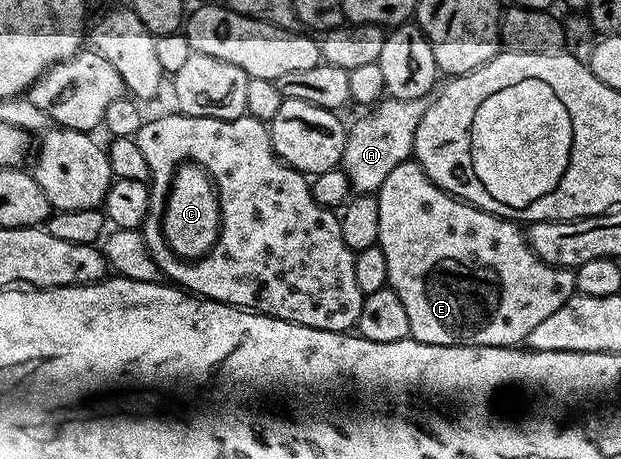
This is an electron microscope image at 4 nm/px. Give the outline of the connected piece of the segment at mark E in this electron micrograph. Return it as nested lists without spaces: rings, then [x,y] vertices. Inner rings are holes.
[[[414,160],[397,164],[397,168],[393,168],[389,176],[385,176],[385,184],[381,184],[377,197],[381,212],[381,228],[377,245],[381,248],[381,252],[385,252],[385,261],[389,267],[387,284],[397,296],[397,300],[401,300],[401,305],[405,307],[405,316],[409,316],[410,337],[416,342],[433,346],[510,346],[515,348],[526,343],[529,332],[533,332],[533,328],[537,328],[541,320],[553,316],[553,312],[557,312],[557,308],[561,308],[561,304],[568,302],[571,295],[576,293],[574,269],[550,266],[548,262],[543,262],[528,246],[526,233],[512,219],[498,218],[495,214],[479,210],[468,202],[462,202],[461,199],[446,194],[441,187],[429,180],[429,176]]]

